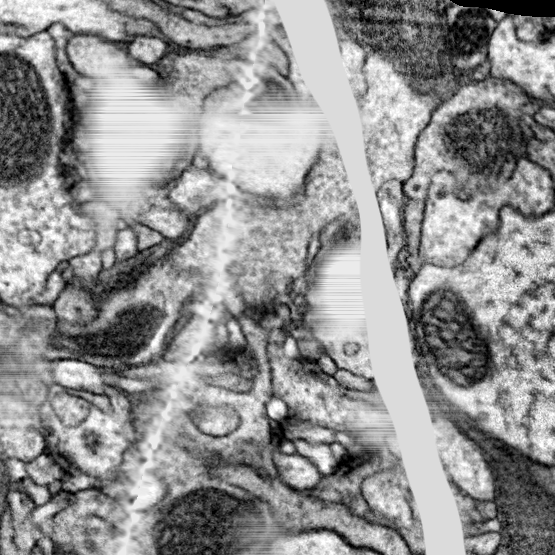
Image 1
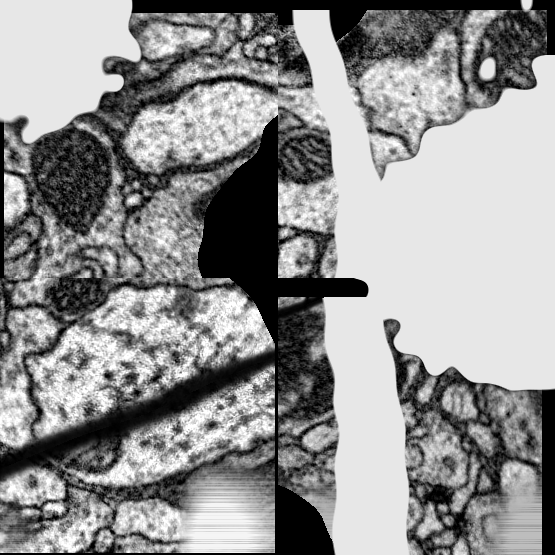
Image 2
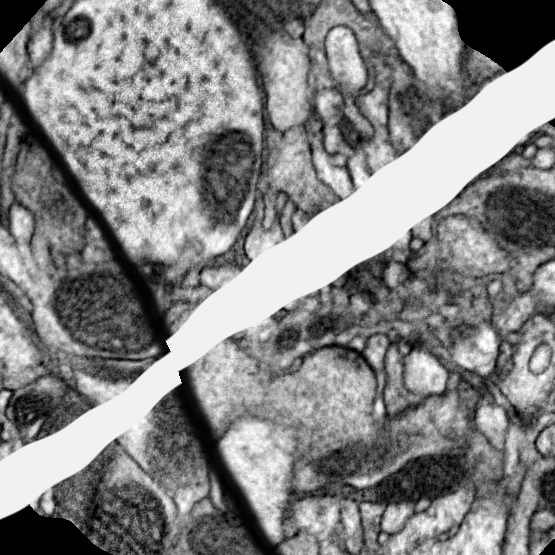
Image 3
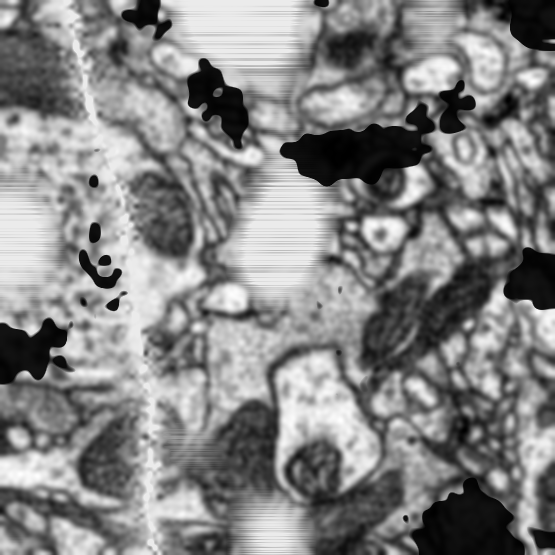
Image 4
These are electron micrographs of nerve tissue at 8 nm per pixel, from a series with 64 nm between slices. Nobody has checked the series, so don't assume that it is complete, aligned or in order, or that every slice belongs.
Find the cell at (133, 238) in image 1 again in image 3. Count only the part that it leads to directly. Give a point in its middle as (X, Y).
(395, 518)

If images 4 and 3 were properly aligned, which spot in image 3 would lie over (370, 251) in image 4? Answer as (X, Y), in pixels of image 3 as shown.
(400, 380)

